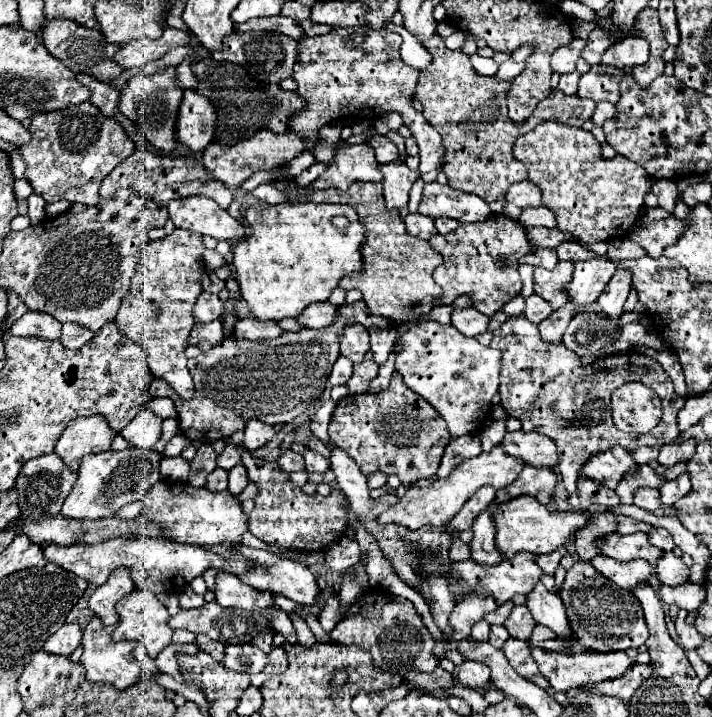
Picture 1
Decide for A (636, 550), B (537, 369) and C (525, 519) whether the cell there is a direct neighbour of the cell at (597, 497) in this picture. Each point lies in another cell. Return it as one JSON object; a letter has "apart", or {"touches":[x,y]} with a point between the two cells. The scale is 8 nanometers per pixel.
{"A":"apart","B":{"touches":[576,486]},"C":{"touches":[578,511]}}

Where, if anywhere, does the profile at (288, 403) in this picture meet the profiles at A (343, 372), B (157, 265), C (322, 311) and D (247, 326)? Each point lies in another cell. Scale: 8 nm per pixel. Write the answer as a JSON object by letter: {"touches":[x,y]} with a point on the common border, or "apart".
{"A":{"touches":[331,368]},"B":{"touches":[173,388]},"C":{"touches":[325,326]},"D":{"touches":[255,340]}}

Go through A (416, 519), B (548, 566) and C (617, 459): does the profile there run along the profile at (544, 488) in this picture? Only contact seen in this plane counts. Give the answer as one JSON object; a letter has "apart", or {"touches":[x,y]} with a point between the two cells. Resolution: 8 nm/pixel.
{"A":{"touches":[513,480]},"B":"apart","C":"apart"}

